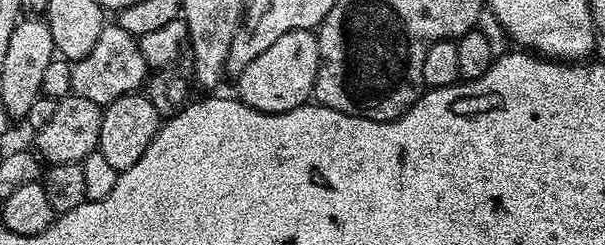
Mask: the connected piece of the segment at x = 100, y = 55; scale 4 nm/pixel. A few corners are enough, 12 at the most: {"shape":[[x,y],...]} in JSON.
{"shape":[[108,23],[74,61],[71,90],[101,106],[149,75],[136,37]]}

